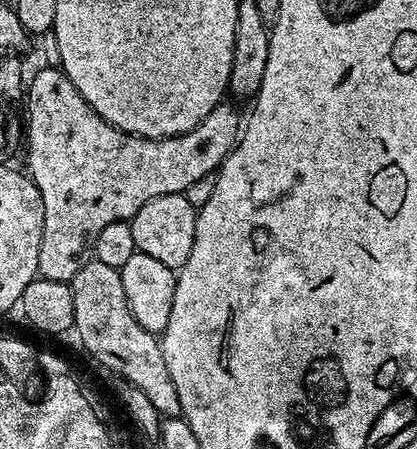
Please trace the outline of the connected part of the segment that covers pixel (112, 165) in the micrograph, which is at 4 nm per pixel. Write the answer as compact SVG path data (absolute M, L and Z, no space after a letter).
M40 67L40 70L33 77L31 74L26 85L27 101L26 149L28 145L28 166L26 166L26 169L31 176L32 182L36 184L38 191L42 195L42 207L44 208L42 251L38 251L39 276L54 279L55 281L71 283L74 275L78 275L78 271L82 271L84 264L93 256L94 246L98 234L102 232L102 227L110 227L110 223L115 221L128 221L139 209L146 207L146 203L150 203L150 199L170 195L171 193L185 194L192 183L196 183L204 176L215 174L221 163L228 157L228 154L236 148L236 142L242 132L242 117L236 114L235 107L228 105L229 103L221 103L214 107L214 111L210 111L210 115L206 115L206 119L202 123L198 123L198 127L181 133L178 137L139 137L133 133L123 133L118 127L111 125L109 121L102 119L102 115L98 115L98 111L94 111L94 107L90 107L90 103L86 103L86 99L82 99L78 87L74 87L74 83L70 83L70 79L64 74L64 70L59 67Z

